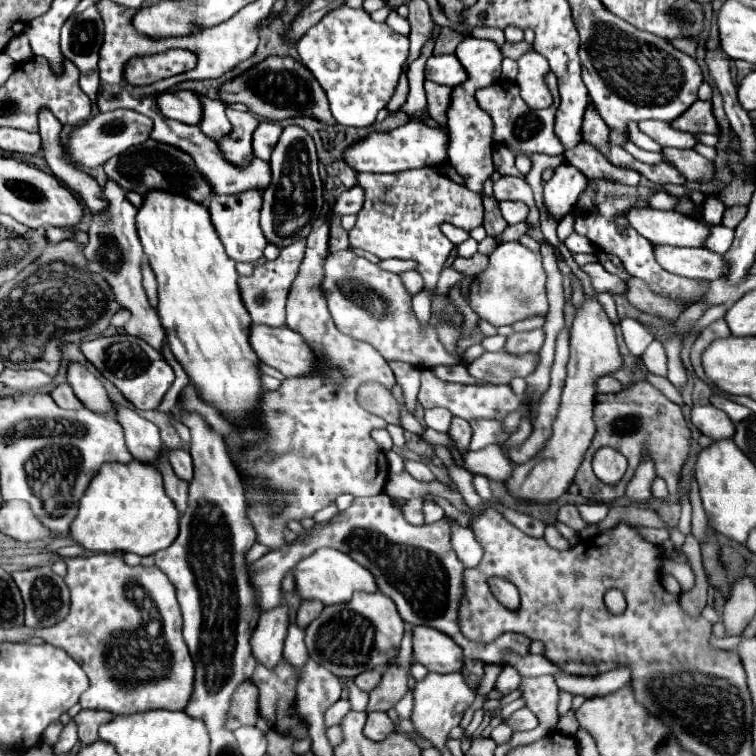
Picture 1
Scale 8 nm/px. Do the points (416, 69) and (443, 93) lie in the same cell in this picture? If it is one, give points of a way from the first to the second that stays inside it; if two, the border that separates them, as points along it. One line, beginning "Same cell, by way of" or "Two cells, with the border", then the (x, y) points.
Two cells, with the border (426, 79), (424, 81), (424, 89), (426, 92), (430, 115), (434, 117), (435, 120), (438, 120), (439, 124), (446, 125)

